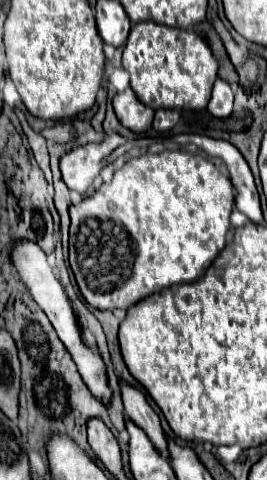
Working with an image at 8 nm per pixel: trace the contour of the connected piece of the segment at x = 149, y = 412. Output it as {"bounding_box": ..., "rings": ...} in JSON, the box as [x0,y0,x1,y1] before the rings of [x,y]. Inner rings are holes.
{"bounding_box":[119,381,167,455],"rings":[[[119,381],[119,385],[121,385],[121,399],[123,399],[125,415],[131,421],[135,421],[149,435],[149,439],[153,441],[155,449],[159,449],[159,453],[165,453],[167,455],[167,439],[165,439],[165,433],[161,429],[161,423],[159,423],[157,413],[147,403],[145,393],[139,391],[137,387],[125,383],[125,381]]]}

